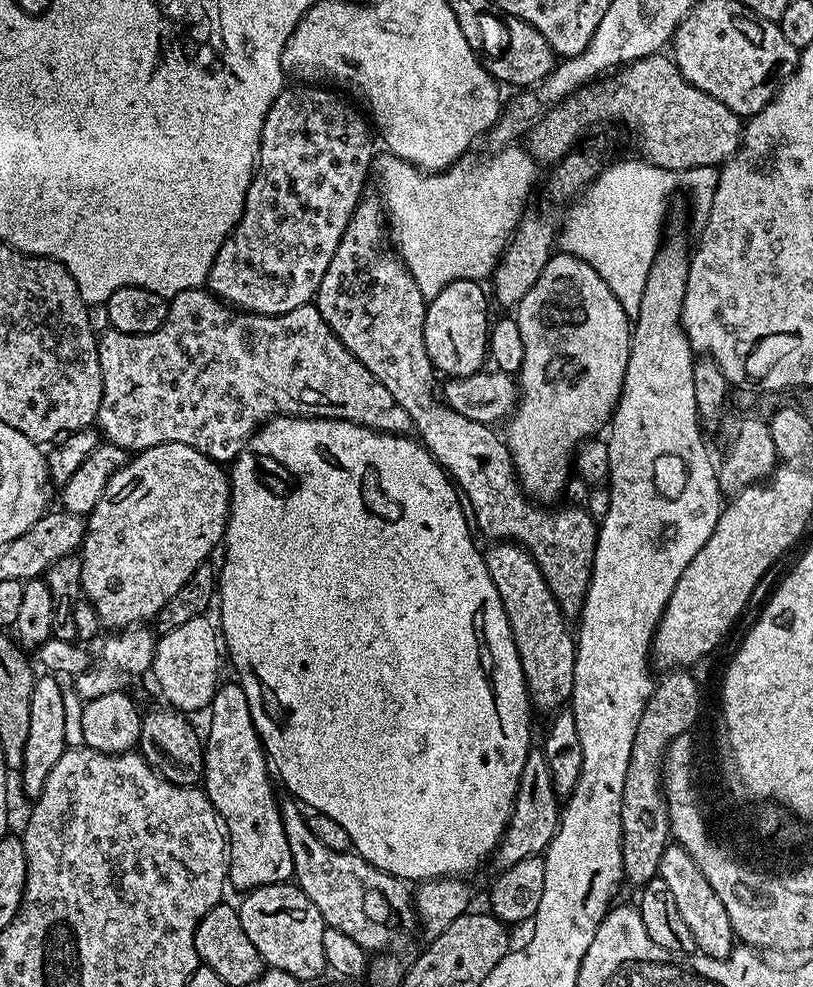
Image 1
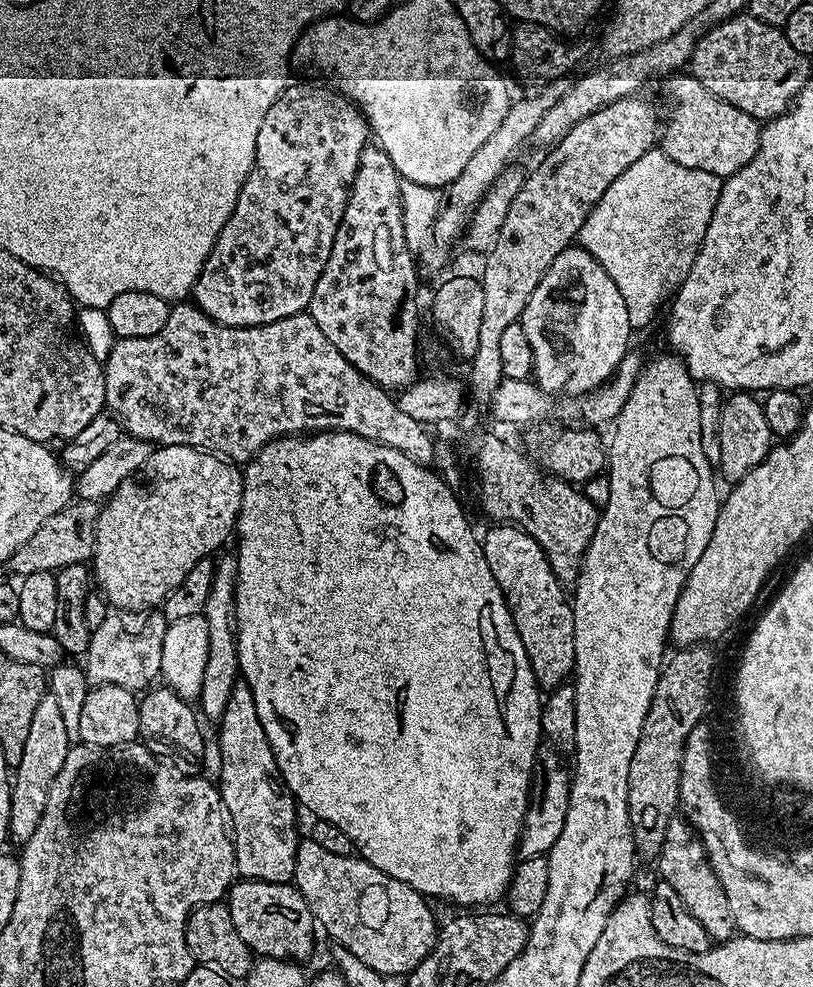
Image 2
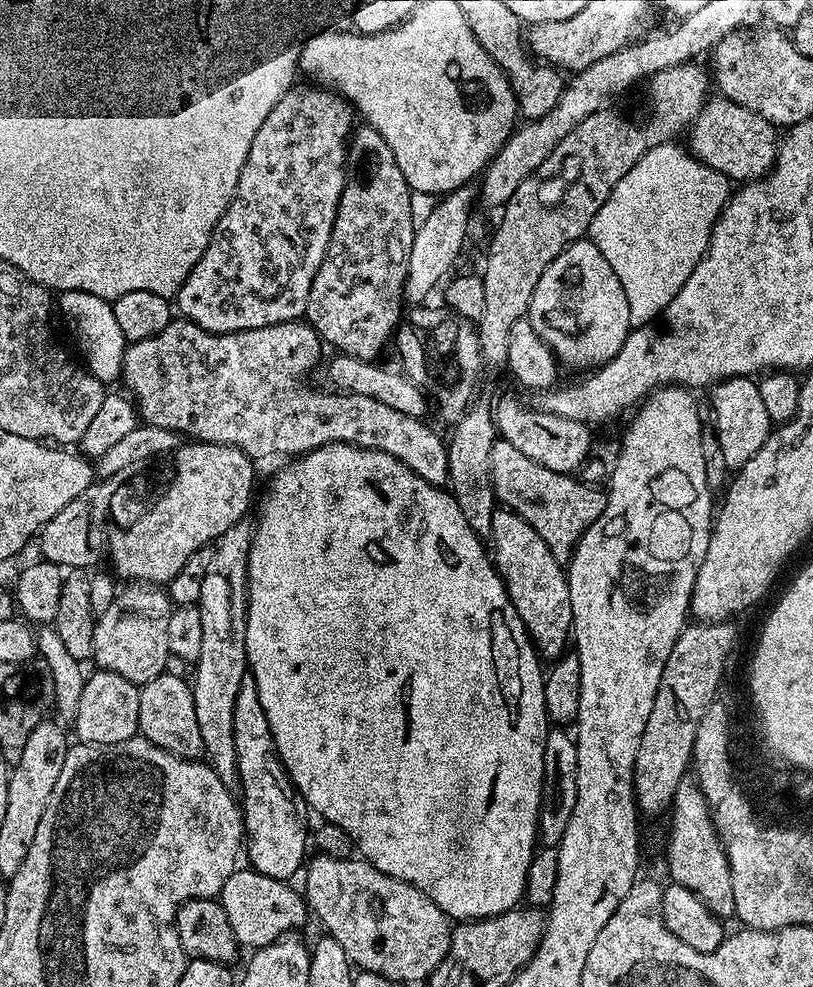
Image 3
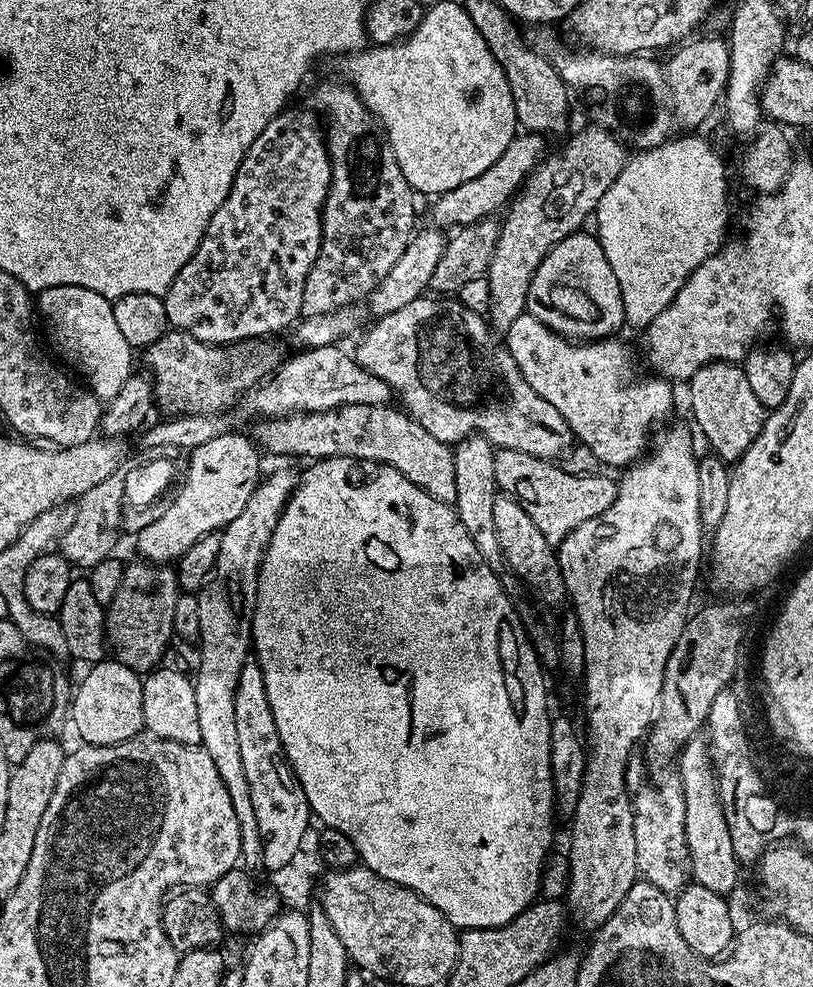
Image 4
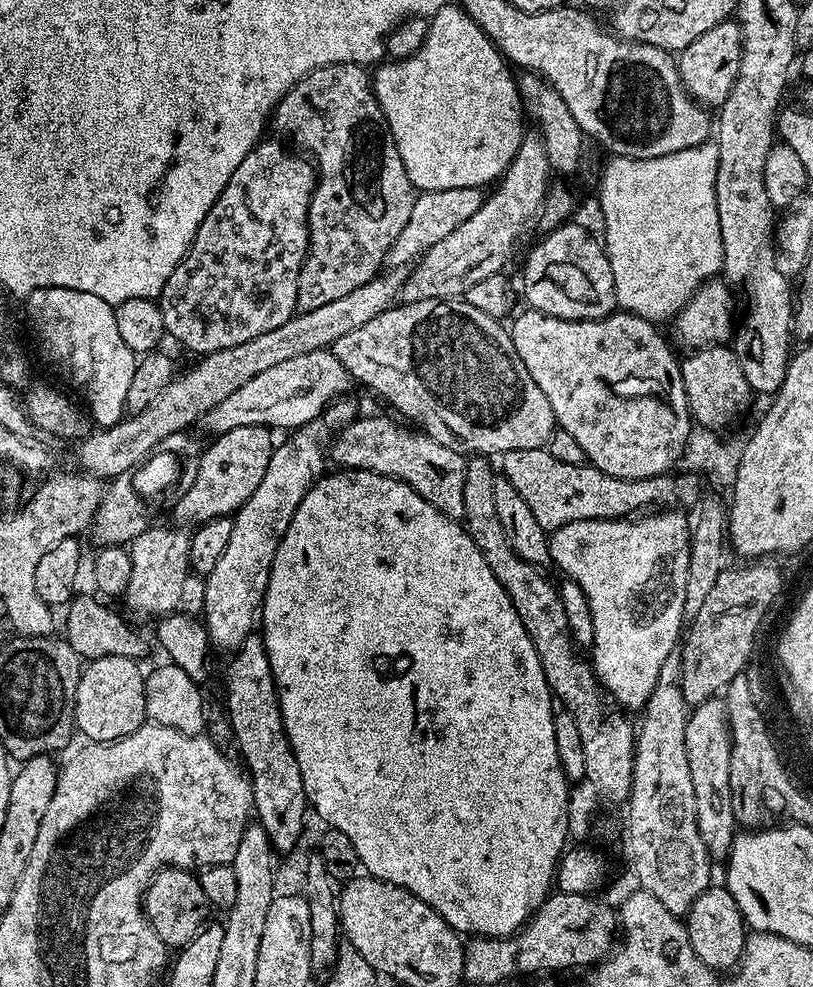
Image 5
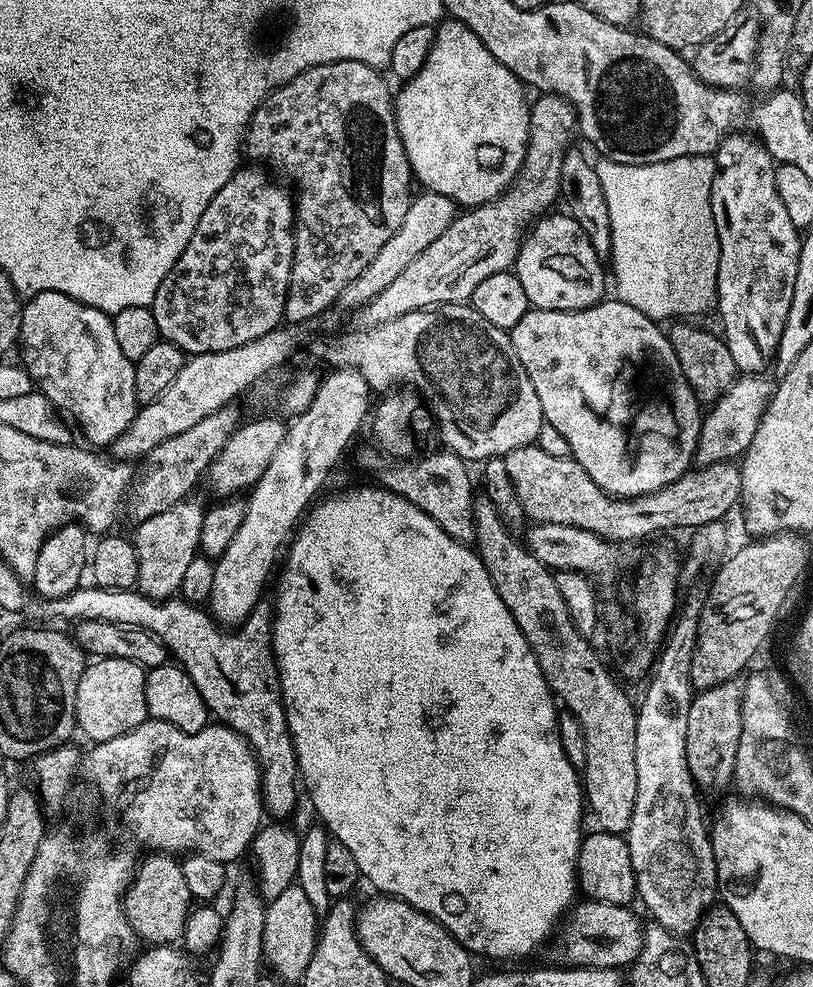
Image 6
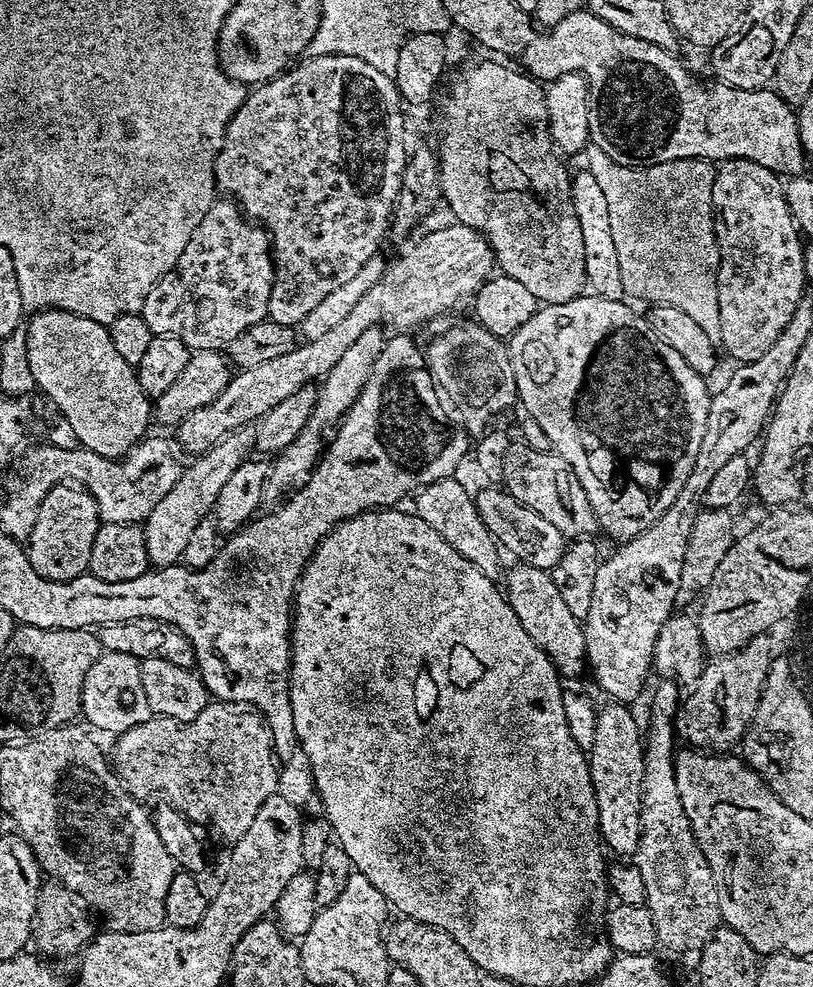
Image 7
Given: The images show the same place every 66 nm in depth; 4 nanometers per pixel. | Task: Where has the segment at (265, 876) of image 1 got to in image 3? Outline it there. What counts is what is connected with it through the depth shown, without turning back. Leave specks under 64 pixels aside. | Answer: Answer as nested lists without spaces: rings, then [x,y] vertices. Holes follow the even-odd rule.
[[[251,674],[245,676],[238,690],[238,702],[234,702],[234,750],[238,754],[238,774],[240,775],[239,799],[242,801],[242,819],[246,837],[246,860],[252,871],[261,872],[275,880],[291,881],[292,875],[305,867],[304,851],[310,848],[310,809],[288,779],[280,756],[276,753],[274,738],[270,734],[270,722],[266,722],[266,710],[258,699],[258,686]]]

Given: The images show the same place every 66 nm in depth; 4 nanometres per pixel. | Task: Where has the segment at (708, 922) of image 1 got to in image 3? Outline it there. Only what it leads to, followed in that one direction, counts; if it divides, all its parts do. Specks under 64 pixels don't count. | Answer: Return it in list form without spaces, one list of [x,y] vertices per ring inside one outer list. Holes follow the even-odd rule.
[[[685,778],[678,786],[672,799],[671,816],[672,829],[668,832],[668,872],[672,875],[669,876],[671,883],[686,886],[686,890],[696,895],[713,916],[721,920],[727,919],[727,916],[733,917],[736,907],[734,906],[734,882],[730,882],[730,866],[722,842],[712,825],[712,815],[708,810],[706,798],[695,779]]]

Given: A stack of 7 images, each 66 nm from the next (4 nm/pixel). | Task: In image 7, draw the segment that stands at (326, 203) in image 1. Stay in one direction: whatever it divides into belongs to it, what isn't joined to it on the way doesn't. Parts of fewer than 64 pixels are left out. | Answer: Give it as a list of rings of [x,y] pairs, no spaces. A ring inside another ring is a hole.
[[[217,198],[212,201],[210,210],[206,210],[206,218],[202,218],[202,222],[198,222],[198,227],[194,230],[194,234],[190,234],[190,242],[186,242],[186,250],[182,250],[178,262],[174,262],[171,270],[152,285],[150,294],[144,295],[144,304],[138,309],[138,315],[146,322],[146,326],[150,328],[153,336],[173,336],[181,340],[193,352],[224,350],[227,349],[230,342],[234,342],[234,338],[238,338],[238,334],[242,334],[246,330],[250,330],[255,324],[261,324],[263,320],[268,319],[268,303],[270,302],[273,275],[274,265],[270,251],[269,233],[265,232],[259,223],[247,219],[235,199]]]

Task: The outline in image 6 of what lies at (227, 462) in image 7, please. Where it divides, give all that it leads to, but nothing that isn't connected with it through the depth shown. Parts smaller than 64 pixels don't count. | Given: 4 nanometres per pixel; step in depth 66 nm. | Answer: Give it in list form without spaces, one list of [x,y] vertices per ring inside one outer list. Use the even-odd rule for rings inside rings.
[[[185,498],[166,510],[139,521],[134,543],[138,554],[138,588],[145,596],[170,598],[179,593],[186,569],[198,554],[205,505]]]

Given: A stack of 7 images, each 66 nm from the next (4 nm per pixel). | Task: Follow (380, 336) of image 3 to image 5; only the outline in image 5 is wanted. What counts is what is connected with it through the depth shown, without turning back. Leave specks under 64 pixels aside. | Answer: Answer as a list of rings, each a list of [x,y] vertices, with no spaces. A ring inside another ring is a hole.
[[[327,64],[321,68],[315,68],[314,71],[306,73],[290,91],[283,93],[280,99],[275,101],[274,111],[270,117],[271,127],[276,127],[284,136],[292,136],[294,143],[301,144],[305,148],[303,151],[314,161],[317,175],[316,188],[312,191],[312,201],[308,211],[308,253],[298,278],[296,307],[302,312],[309,312],[311,308],[318,306],[326,306],[326,302],[334,302],[334,298],[350,294],[350,290],[358,290],[358,286],[366,286],[366,282],[370,282],[376,276],[381,275],[388,258],[388,252],[392,249],[392,244],[398,238],[398,234],[402,234],[402,226],[406,226],[407,220],[410,219],[410,210],[416,201],[417,193],[406,174],[402,154],[398,154],[398,146],[390,134],[388,123],[380,109],[380,103],[376,100],[369,73],[364,72],[367,71],[359,64]]]

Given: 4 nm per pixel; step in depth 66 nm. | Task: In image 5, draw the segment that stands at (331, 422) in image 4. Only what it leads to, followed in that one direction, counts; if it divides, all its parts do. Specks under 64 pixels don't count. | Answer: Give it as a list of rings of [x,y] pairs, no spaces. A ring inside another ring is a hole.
[[[357,415],[356,419],[335,433],[330,444],[331,463],[333,460],[336,463],[333,465],[341,469],[365,468],[406,482],[415,492],[422,494],[422,498],[426,498],[430,506],[442,510],[442,514],[452,520],[463,521],[462,482],[465,457],[450,450],[450,446],[442,446],[442,442],[434,442],[434,438],[427,436],[423,430],[413,430],[399,419],[396,420],[391,420],[388,416]]]

